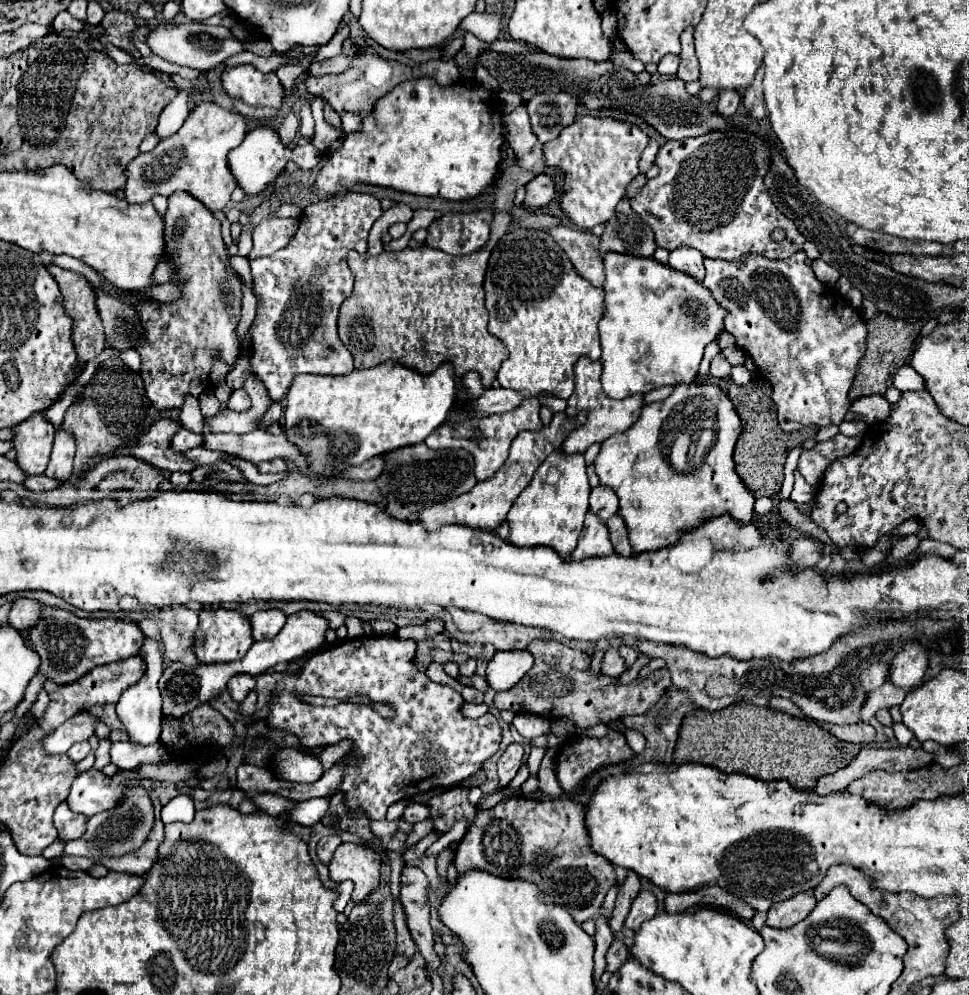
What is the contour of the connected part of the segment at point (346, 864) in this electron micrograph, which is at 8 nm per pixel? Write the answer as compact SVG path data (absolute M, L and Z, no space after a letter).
M344 842L334 852L334 858L328 868L332 880L354 882L354 892L352 892L354 902L366 900L380 886L382 860L380 856L376 856L376 848Z

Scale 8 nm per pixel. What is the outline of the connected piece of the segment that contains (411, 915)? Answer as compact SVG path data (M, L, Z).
M404 866L400 878L400 900L406 910L408 928L416 940L420 954L426 960L430 972L438 970L442 958L434 952L434 936L430 928L430 882L418 866Z

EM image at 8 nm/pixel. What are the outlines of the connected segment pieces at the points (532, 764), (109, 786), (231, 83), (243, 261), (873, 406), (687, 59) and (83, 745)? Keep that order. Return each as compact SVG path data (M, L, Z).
M532 746L532 752L530 752L530 756L528 756L528 770L530 770L530 776L538 776L540 762L542 762L542 758L546 756L546 750L548 750L548 748L536 748L536 746Z
M90 768L76 776L66 802L72 812L94 816L114 808L122 800L122 788L124 784L112 784L102 770Z
M240 64L222 72L222 86L230 96L242 98L250 106L278 108L284 88L276 74L264 74L252 64Z
M236 254L236 256L230 256L230 266L252 286L252 278L250 278L250 262L248 262L248 258L246 256L240 256L240 254Z
M874 394L854 400L846 414L846 420L862 420L866 424L878 424L880 420L888 418L888 412L890 412L890 402L884 396Z
M688 26L682 36L680 36L680 42L682 42L682 52L680 52L680 68L678 68L678 78L684 80L684 82L692 82L692 80L698 80L700 76L700 70L698 70L698 58L694 54L694 40L692 40L692 34L694 34L694 26Z
M78 742L78 744L74 744L66 754L70 756L72 762L78 762L78 760L86 758L88 752L90 752L90 744L88 744L88 742Z

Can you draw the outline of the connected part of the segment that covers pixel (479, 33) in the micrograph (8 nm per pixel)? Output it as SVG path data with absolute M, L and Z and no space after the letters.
M472 12L470 16L466 16L462 20L462 28L470 30L476 38L484 40L484 42L494 42L500 34L500 14L478 14Z

